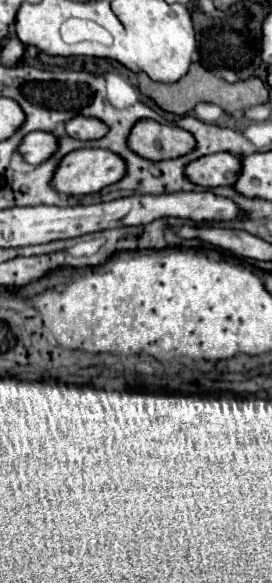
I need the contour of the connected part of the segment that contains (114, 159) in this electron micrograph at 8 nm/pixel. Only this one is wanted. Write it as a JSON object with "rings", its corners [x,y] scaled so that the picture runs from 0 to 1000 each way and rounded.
{"rings":[[[294,254],[294,257],[235,268],[235,274],[221,274],[221,288],[206,288],[206,295],[191,302],[191,322],[206,322],[206,329],[250,333],[250,336],[338,333],[338,329],[375,326],[397,316],[434,312],[456,298],[463,298],[463,288],[456,288],[456,274],[441,268],[426,268],[397,257],[368,257],[368,254]]]}

